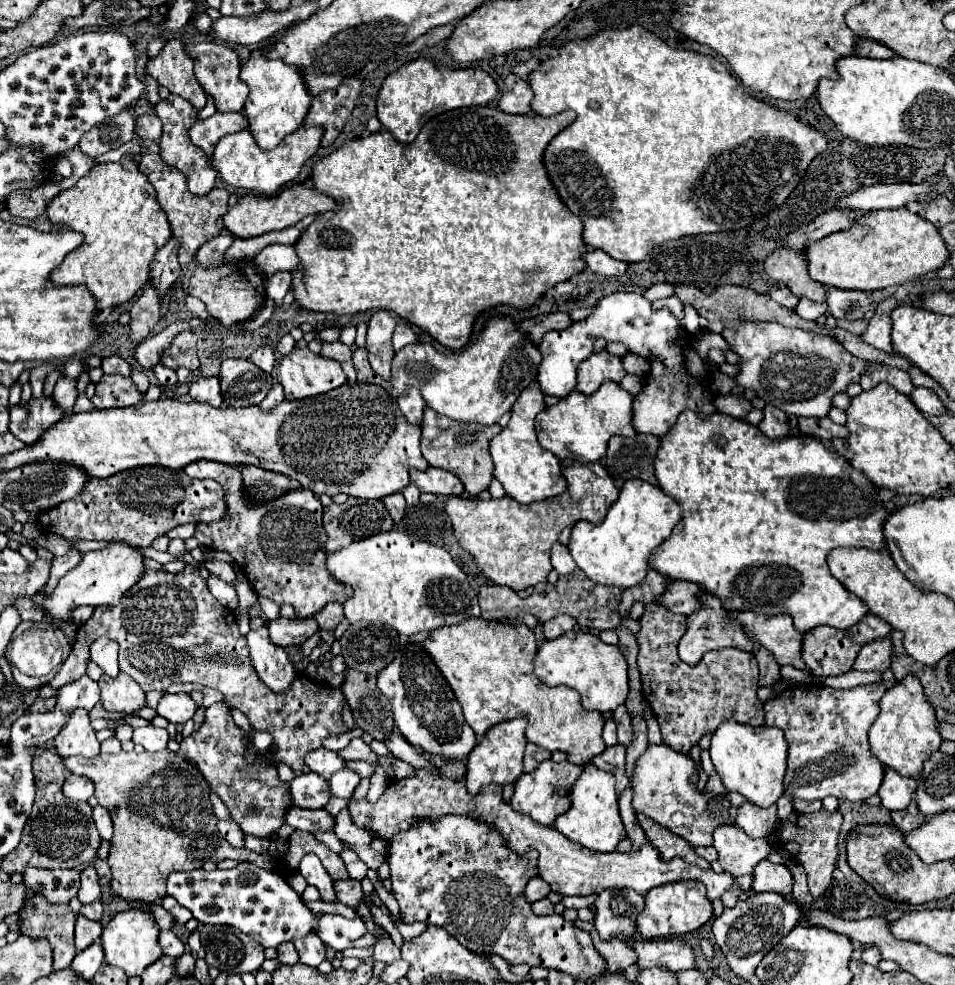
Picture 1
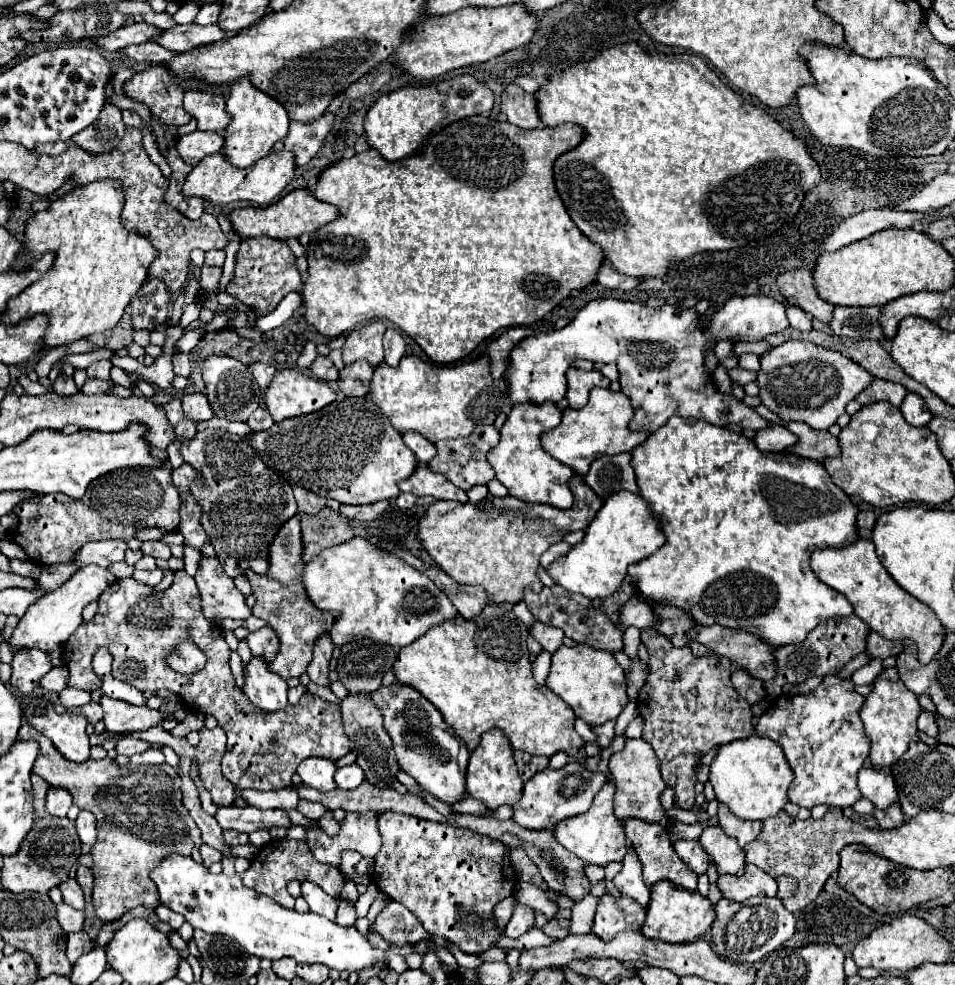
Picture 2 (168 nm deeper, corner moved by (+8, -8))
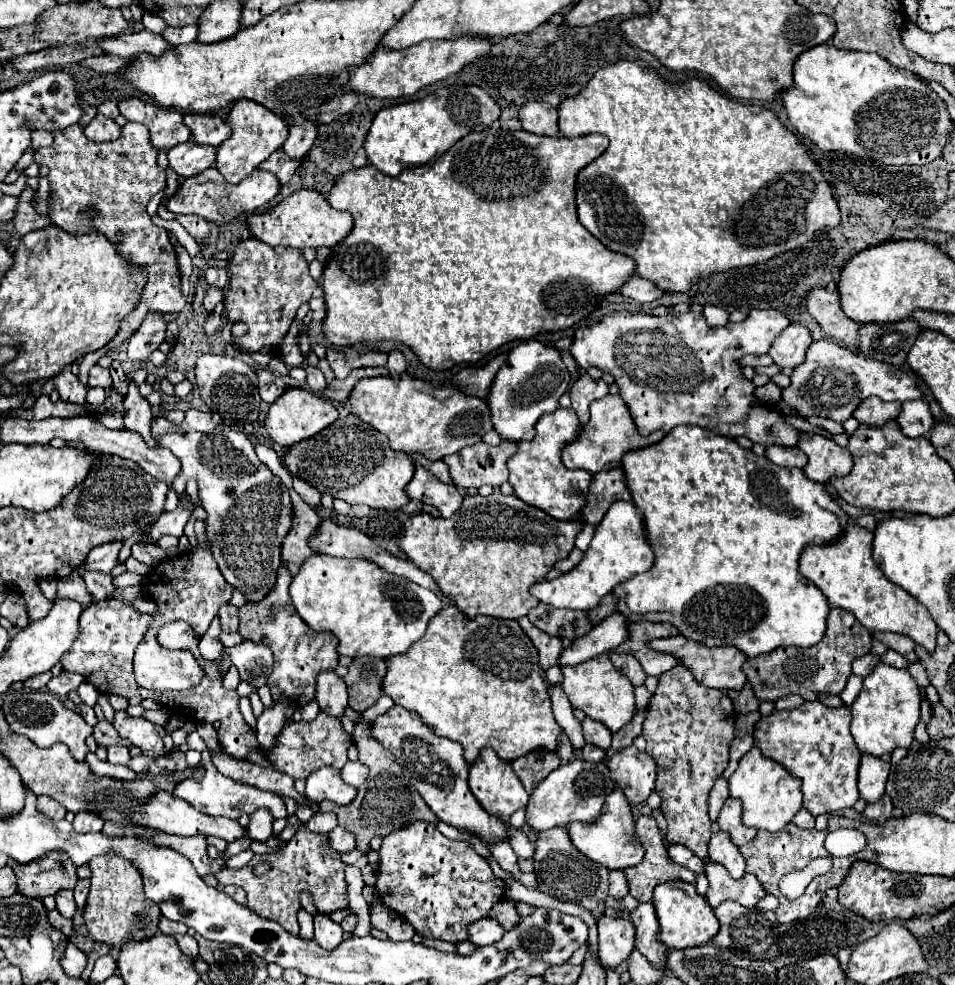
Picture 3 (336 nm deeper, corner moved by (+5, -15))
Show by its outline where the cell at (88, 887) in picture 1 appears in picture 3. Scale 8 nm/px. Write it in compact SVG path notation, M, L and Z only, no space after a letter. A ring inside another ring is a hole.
M63 890L63 892L57 892L55 894L55 900L57 900L57 910L65 916L65 918L73 918L75 916L75 900L73 900L73 890Z

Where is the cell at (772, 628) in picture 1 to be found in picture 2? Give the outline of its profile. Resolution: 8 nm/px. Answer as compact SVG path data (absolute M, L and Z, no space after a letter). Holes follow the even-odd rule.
M720 625L694 627L688 631L688 637L706 645L714 655L730 659L756 679L766 681L776 675L776 665L772 659L774 647L742 629L726 629Z

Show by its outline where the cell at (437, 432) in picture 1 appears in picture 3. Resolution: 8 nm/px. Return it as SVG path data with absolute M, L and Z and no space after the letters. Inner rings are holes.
M477 442L457 454L445 456L443 462L449 466L457 488L481 488L485 484L497 488L507 482L507 458L515 454L515 448L515 442L503 442L499 446Z

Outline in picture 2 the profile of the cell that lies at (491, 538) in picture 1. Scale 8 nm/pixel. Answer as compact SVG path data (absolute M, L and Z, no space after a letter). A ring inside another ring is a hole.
M580 475L572 479L572 493L574 493L574 505L570 509L556 509L556 507L534 507L532 503L524 503L512 495L508 497L488 497L482 505L474 503L450 503L450 501L434 501L426 513L418 519L418 541L420 545L430 553L434 563L450 575L460 585L480 585L486 595L496 603L520 603L524 597L524 589L530 587L534 593L542 589L542 583L538 579L538 559L540 555L552 545L564 539L566 533L572 531L584 531L598 509L602 507L602 499L582 481Z

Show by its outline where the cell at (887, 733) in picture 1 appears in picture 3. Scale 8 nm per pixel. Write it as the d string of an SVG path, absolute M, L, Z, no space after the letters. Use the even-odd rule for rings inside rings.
M877 664L873 672L863 678L863 688L851 704L851 734L861 754L875 758L889 758L895 748L909 748L913 744L913 730L919 722L921 692L917 682L905 668Z

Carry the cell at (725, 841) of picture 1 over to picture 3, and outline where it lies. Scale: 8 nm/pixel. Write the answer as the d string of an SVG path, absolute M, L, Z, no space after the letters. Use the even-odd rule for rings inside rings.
M717 832L711 836L709 858L713 862L723 864L733 878L741 878L745 874L745 860L743 860L739 848L735 848L735 844L731 844L727 832Z

